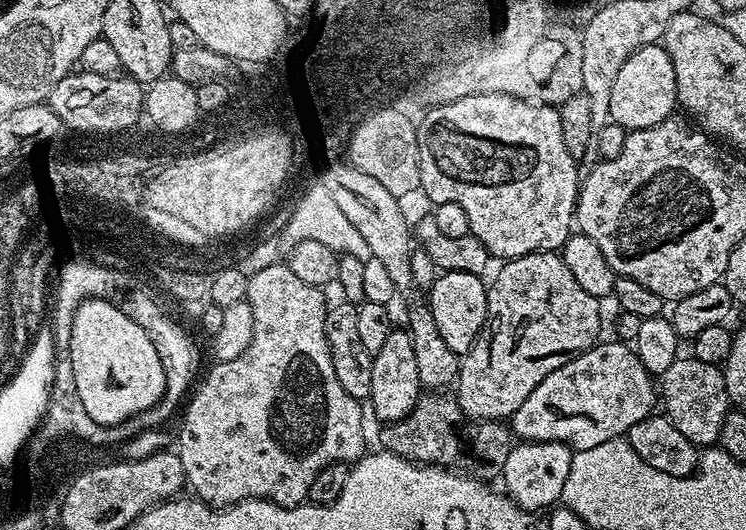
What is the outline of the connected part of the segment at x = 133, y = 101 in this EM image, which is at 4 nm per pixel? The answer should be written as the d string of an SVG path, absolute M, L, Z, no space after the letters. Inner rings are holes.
M86 71L69 74L54 86L48 95L46 104L52 108L65 129L73 128L76 132L117 132L124 125L135 120L140 99L145 96L145 89L140 81L124 74L103 76L100 73Z

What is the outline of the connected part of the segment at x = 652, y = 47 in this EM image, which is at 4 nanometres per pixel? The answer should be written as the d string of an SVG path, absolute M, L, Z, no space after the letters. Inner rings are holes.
M663 43L644 45L636 53L630 54L618 70L610 90L610 120L622 128L637 132L643 128L658 126L658 122L668 119L677 108L674 66Z

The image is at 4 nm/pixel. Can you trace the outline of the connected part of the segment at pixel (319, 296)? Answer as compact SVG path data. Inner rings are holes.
M274 262L249 275L246 299L250 310L254 310L254 338L250 338L250 346L246 346L246 350L238 358L213 363L208 377L199 381L200 389L196 388L191 393L187 401L188 409L184 412L184 425L180 428L178 455L187 487L196 491L193 492L195 499L211 504L214 508L226 508L229 504L238 504L242 500L270 500L279 508L294 508L308 500L310 484L324 467L340 461L355 462L365 455L364 436L360 433L360 427L364 424L363 418L360 417L361 401L346 394L346 390L342 390L342 382L338 382L338 374L334 374L334 362L326 342L326 314L329 305L324 304L324 294L321 289L310 286L310 282L302 282L302 278L298 278L298 274L294 274L294 270L290 270L284 262Z

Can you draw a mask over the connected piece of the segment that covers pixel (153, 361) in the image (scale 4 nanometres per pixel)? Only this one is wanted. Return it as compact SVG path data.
M87 299L78 306L66 334L68 334L68 364L72 367L70 381L77 398L85 406L90 418L94 418L94 422L121 423L160 402L164 390L164 376L157 351L154 350L153 343L141 326L128 318L118 306L106 300Z

